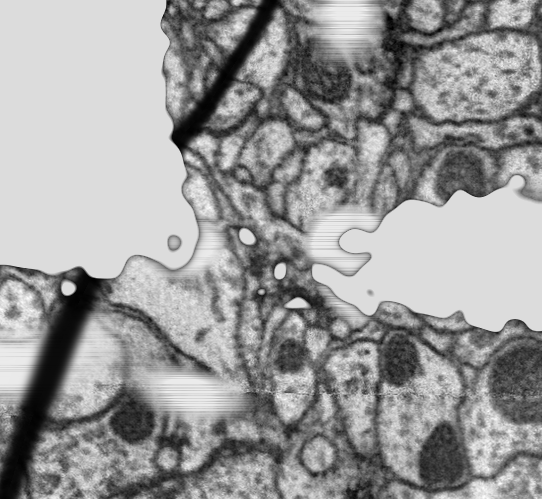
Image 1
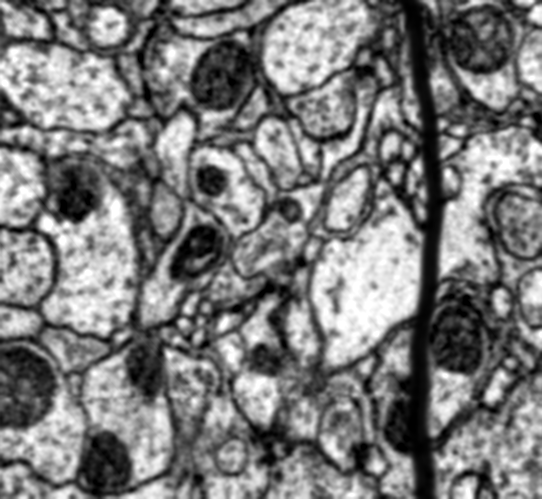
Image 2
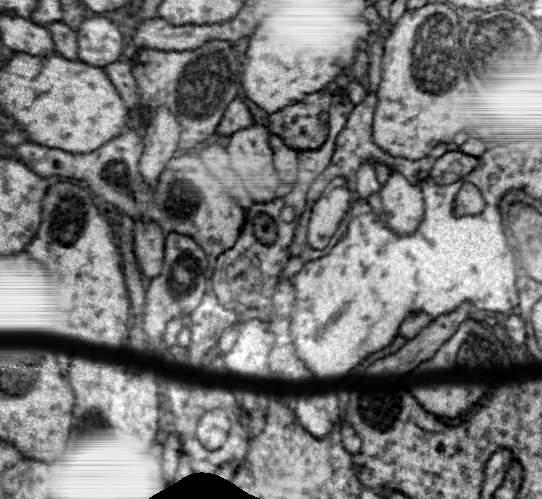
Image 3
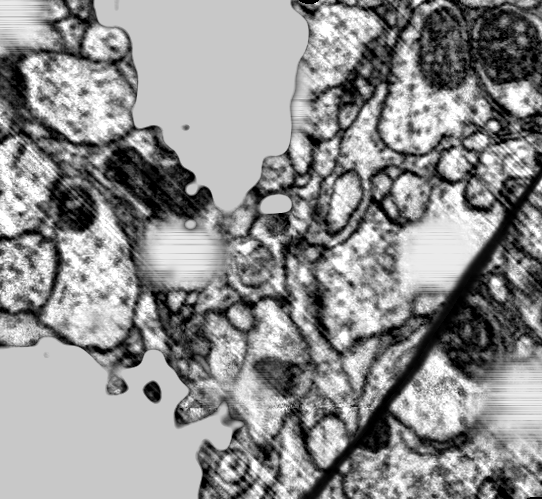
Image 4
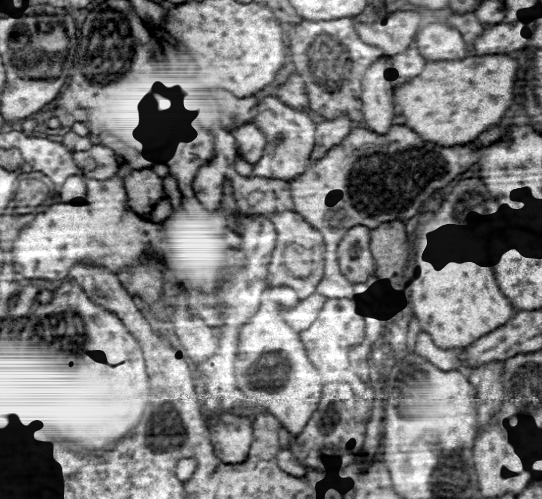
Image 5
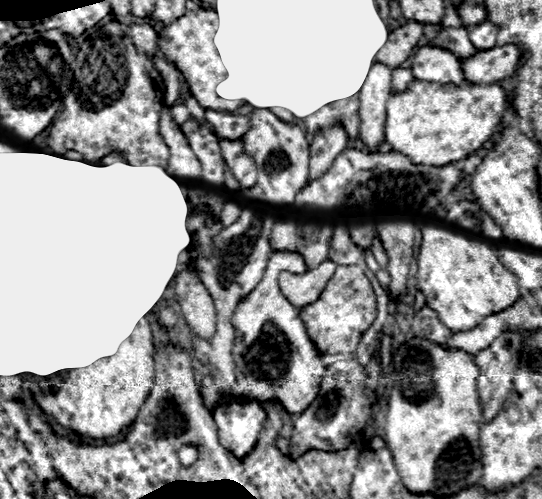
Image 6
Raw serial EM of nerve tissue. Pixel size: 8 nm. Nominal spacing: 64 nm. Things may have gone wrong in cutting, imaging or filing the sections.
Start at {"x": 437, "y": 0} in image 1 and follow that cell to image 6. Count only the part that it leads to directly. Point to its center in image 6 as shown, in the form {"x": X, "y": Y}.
{"x": 431, "y": 64}

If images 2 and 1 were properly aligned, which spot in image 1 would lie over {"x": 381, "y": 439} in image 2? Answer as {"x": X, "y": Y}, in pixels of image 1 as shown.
{"x": 162, "y": 430}

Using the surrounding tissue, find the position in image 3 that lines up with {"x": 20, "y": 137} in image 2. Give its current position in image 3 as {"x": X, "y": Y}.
{"x": 13, "y": 154}

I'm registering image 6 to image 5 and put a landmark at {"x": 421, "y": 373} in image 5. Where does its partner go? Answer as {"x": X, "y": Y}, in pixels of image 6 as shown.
{"x": 426, "y": 351}

